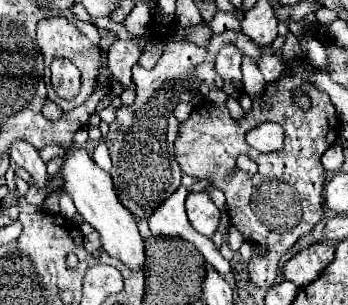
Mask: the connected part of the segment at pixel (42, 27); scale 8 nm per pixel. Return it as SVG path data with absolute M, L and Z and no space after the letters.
M60 16L42 20L42 22L38 24L38 28L36 28L36 34L38 34L38 36L36 36L36 38L38 38L38 46L42 48L42 54L44 54L44 66L46 66L46 72L48 72L50 62L52 62L54 58L68 58L68 60L82 72L82 88L80 88L80 94L78 94L74 100L62 100L62 98L52 90L52 86L46 86L46 88L48 88L48 98L50 98L52 102L56 102L64 112L74 110L76 106L80 106L82 102L86 102L88 96L90 96L96 88L100 88L100 84L102 84L102 80L100 80L102 50L99 46L96 46L96 44L92 44L84 34L80 34L78 28L76 28L70 20L60 18Z

